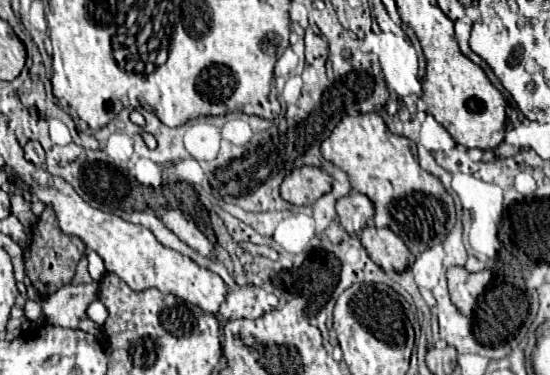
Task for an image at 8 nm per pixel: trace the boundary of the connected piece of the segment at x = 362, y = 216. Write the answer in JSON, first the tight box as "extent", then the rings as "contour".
{"extent":[336,190,374,234],"contour":[[[352,190],[336,202],[336,212],[348,234],[360,234],[360,230],[372,220],[374,206],[364,194]]]}

